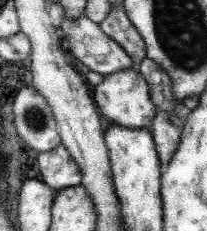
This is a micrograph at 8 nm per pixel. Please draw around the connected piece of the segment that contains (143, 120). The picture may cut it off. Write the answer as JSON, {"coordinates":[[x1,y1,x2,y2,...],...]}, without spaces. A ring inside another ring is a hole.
{"coordinates":[[124,69,124,71,106,75,104,81,95,86,93,90,100,111,111,123,116,123,120,127,151,129,151,121,157,114,156,106,151,100,150,84,138,69]]}

